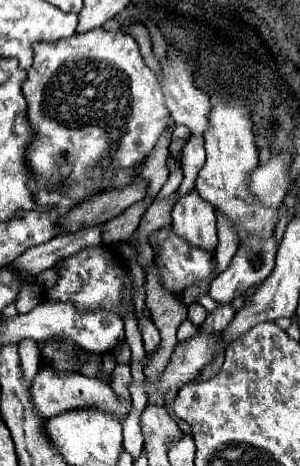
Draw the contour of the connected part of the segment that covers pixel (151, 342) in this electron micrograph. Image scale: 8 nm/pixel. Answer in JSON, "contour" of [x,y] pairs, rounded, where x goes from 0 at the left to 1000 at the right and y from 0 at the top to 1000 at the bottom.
{"contour":[[[497,682],[483,687],[463,687],[463,704],[470,704],[470,717],[477,717],[477,738],[483,738],[483,751],[490,760],[503,760],[523,742],[530,742],[530,712],[523,704],[510,700],[510,691]]]}

